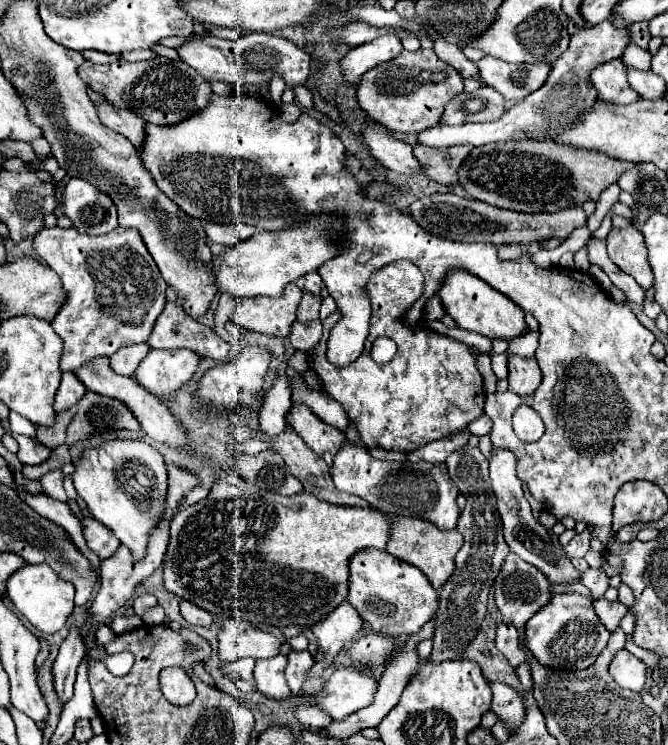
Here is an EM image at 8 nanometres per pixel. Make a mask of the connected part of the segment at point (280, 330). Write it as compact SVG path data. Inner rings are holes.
M286 285L282 297L252 297L238 303L231 321L248 331L288 337L290 325L296 321L296 309L300 303L300 287Z

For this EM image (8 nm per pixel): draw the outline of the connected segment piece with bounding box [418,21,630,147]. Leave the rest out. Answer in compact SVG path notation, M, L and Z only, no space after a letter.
M602 21L592 29L580 29L570 37L570 45L562 53L562 57L552 63L548 83L544 83L538 91L530 93L522 103L506 109L506 113L498 121L466 123L458 127L438 125L438 127L426 129L424 133L418 133L418 143L432 145L432 147L450 147L460 143L486 145L496 141L510 141L514 139L516 131L528 129L528 133L534 133L540 129L552 129L552 125L564 125L564 121L572 121L572 117L580 117L580 113L588 109L592 101L596 101L598 93L596 93L596 87L590 83L592 69L596 69L596 65L600 65L602 61L612 61L620 57L628 41L630 41L628 29L616 29L610 21Z

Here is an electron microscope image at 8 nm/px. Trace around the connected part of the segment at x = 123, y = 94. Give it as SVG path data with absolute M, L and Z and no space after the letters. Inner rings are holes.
M166 57L138 63L116 61L110 65L84 61L78 67L78 75L92 91L110 101L114 109L130 109L154 125L176 125L208 107L212 97L212 87L206 79L202 79L184 61L172 61Z

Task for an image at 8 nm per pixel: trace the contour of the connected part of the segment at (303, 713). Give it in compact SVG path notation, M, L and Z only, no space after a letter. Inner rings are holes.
M298 705L298 707L294 707L294 717L304 727L314 727L314 729L322 729L324 725L332 723L332 719L324 711L316 709L314 705Z

